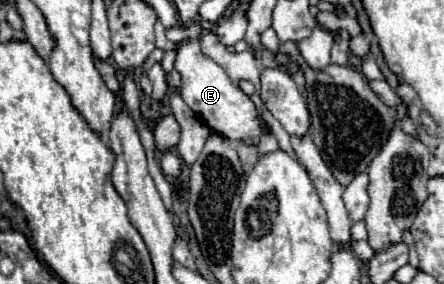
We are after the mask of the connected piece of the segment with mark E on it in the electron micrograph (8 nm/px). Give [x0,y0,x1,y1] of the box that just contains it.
[166,25,266,145]

